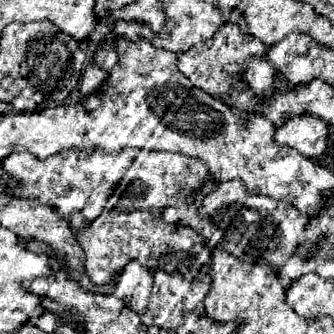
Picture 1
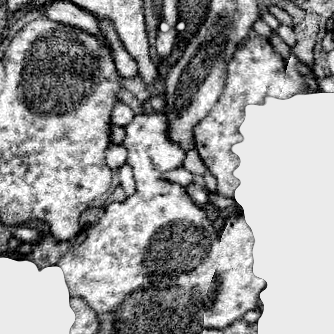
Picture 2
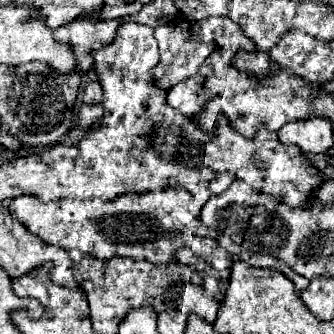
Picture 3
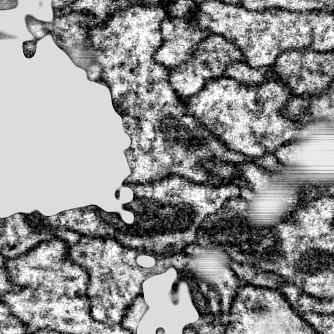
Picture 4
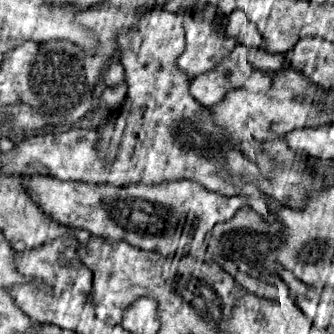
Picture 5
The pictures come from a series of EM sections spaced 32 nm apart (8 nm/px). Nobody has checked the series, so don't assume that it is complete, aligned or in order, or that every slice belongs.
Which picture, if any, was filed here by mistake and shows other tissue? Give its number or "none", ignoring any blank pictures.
2

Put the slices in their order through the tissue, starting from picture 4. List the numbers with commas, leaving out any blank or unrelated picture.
4, 5, 3, 1

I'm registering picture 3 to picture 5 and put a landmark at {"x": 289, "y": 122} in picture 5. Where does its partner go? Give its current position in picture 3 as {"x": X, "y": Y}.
{"x": 279, "y": 120}

